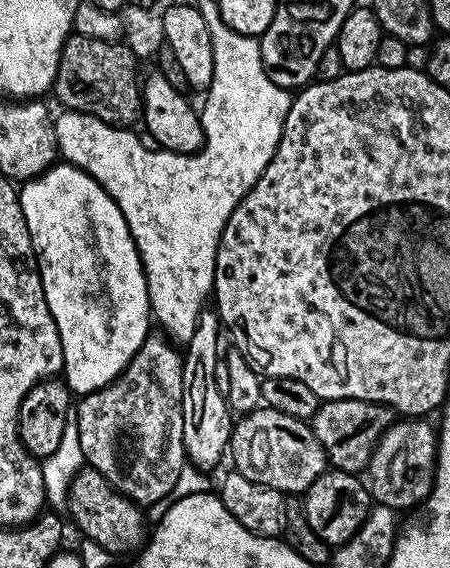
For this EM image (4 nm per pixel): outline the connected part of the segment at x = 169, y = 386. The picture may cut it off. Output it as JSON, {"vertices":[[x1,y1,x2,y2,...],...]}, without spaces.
{"vertices":[[147,336,140,351,136,351,134,358,126,364,126,370,112,384,85,394,79,400,82,402,76,405,78,445,86,456,85,464,100,471,100,475,108,479,112,488,139,507,154,505,162,500,165,502,171,496,169,493,177,487,182,477,182,468,188,465,182,422,183,354,179,350,177,353,173,349,175,346,165,336,154,336]]}

